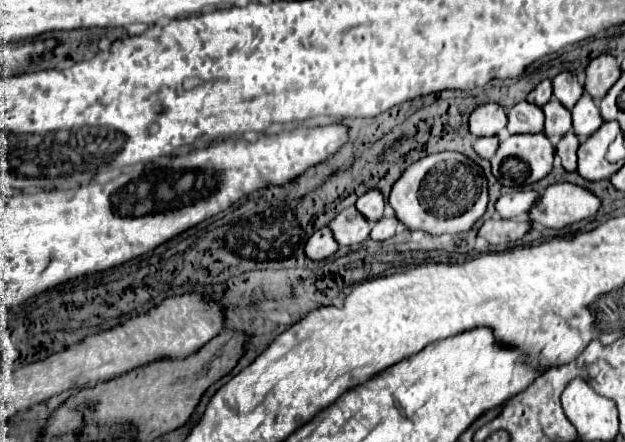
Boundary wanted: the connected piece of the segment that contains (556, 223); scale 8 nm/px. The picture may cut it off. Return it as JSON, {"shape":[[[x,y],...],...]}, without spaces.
{"shape":[[[554,183],[550,185],[528,211],[532,225],[556,227],[578,223],[582,219],[594,217],[600,207],[600,199],[584,187],[572,183]]]}

